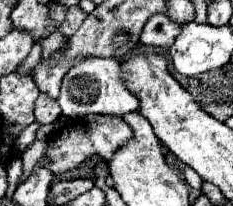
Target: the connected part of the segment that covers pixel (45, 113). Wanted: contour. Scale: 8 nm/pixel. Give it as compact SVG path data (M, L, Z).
M40 93L38 99L36 99L34 115L36 115L36 121L38 121L40 125L56 123L56 119L60 117L60 105L58 105L56 99L48 97L46 93Z

